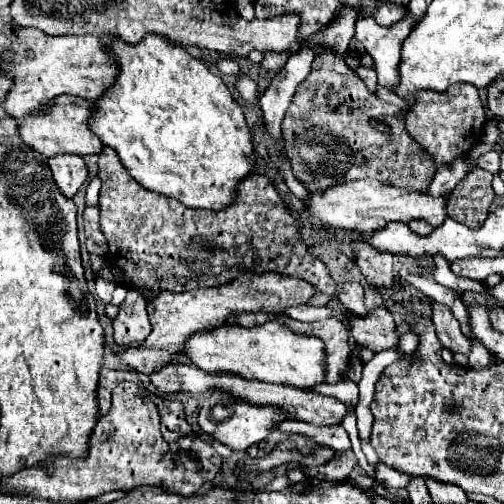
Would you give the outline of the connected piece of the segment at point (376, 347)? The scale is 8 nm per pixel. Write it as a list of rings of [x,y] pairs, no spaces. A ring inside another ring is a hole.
[[[372,309],[366,317],[352,317],[352,337],[358,345],[372,349],[374,353],[398,347],[396,321],[388,309]]]

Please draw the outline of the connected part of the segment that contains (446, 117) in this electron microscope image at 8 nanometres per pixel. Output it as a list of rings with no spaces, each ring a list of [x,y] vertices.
[[[456,83],[444,93],[420,93],[416,107],[412,107],[412,111],[406,115],[408,135],[434,159],[436,167],[444,167],[456,159],[468,157],[474,141],[482,139],[484,123],[484,103],[478,95],[478,89],[468,83]]]

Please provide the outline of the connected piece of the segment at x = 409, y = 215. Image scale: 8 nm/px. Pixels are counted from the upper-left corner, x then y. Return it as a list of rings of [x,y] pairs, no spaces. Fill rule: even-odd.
[[[362,179],[362,181],[350,181],[342,185],[328,187],[326,191],[314,191],[308,193],[306,199],[306,211],[322,221],[322,225],[330,229],[348,229],[356,233],[364,231],[376,231],[384,227],[388,221],[402,221],[408,223],[412,219],[422,219],[430,223],[432,227],[438,227],[446,219],[446,199],[444,197],[428,197],[424,193],[412,193],[404,191],[400,187],[382,185],[374,179]]]

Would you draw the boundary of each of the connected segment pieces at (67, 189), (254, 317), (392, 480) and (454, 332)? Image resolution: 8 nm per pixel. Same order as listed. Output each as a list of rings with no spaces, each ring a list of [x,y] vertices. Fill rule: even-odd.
[[[56,155],[48,159],[54,181],[66,197],[72,197],[88,177],[82,155]]]
[[[246,313],[246,315],[236,315],[236,323],[238,325],[262,325],[268,319],[272,319],[272,315],[266,313]]]
[[[384,463],[378,465],[376,469],[376,481],[380,481],[382,485],[386,485],[388,489],[406,489],[406,483],[410,483],[414,475],[402,475],[400,471],[394,471],[390,467],[386,467]]]
[[[432,301],[432,307],[434,307],[432,321],[434,321],[436,335],[442,341],[442,345],[448,347],[452,353],[468,355],[472,351],[472,339],[460,331],[458,319],[452,315],[452,311],[448,307],[444,307],[440,303]]]

